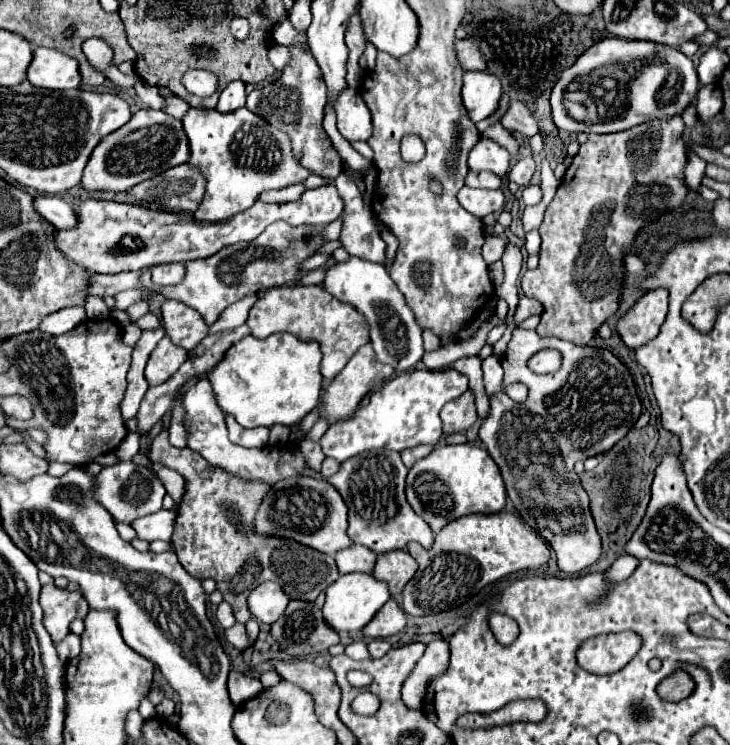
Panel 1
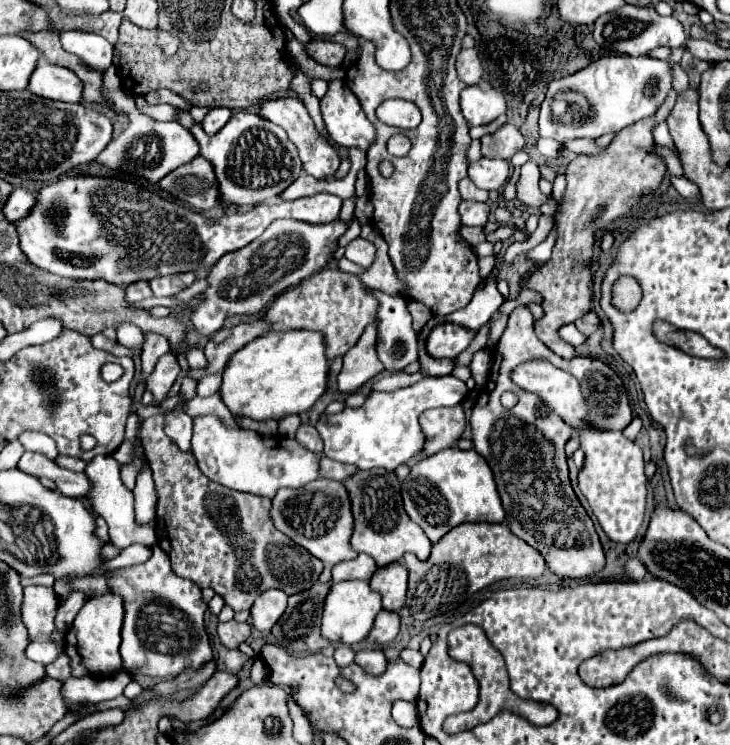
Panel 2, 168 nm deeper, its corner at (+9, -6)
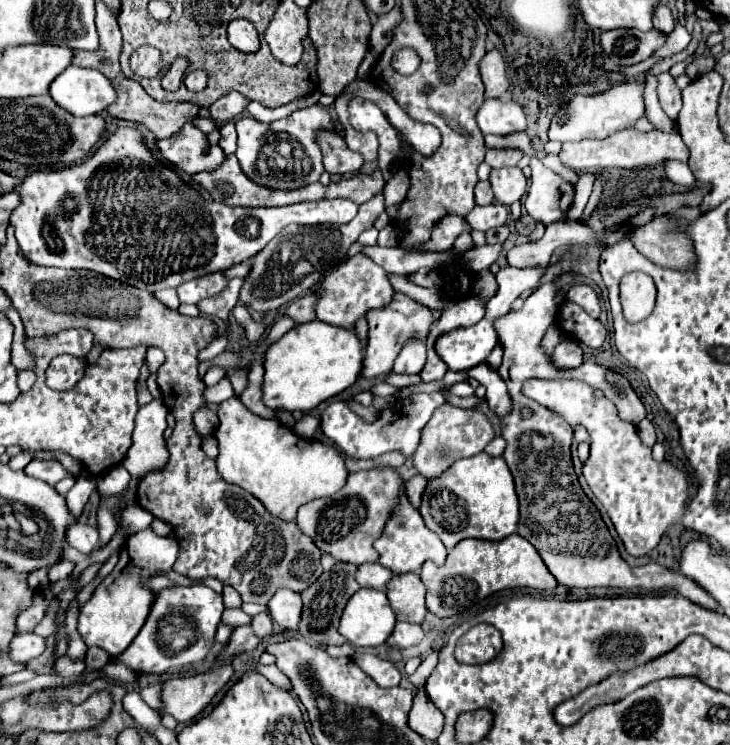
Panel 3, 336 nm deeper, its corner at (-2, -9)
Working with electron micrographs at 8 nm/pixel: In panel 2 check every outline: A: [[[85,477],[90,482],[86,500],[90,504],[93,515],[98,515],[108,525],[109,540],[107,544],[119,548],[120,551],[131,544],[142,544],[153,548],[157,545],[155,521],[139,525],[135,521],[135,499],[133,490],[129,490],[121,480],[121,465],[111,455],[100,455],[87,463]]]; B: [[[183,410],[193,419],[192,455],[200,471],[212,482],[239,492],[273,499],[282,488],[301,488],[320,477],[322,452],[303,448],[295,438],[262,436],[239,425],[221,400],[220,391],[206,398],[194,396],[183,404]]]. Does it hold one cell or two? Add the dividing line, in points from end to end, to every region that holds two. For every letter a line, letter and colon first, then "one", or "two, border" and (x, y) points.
A: one
B: two, border (193, 419), (199, 415), (214, 414), (228, 426), (239, 425)

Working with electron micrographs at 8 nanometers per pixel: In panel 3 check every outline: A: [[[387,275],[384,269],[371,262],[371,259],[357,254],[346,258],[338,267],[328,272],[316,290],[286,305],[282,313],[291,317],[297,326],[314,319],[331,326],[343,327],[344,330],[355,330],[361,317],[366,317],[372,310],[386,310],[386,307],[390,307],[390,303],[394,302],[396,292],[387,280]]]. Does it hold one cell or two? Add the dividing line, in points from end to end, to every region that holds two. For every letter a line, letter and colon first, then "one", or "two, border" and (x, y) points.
A: two, border (316, 290), (312, 309), (313, 318)

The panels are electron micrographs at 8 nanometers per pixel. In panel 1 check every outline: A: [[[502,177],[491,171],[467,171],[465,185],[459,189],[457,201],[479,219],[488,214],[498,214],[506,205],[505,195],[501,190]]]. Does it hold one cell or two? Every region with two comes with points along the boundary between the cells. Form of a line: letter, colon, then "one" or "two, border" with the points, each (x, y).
A: two, border (465, 185), (482, 188), (499, 189)

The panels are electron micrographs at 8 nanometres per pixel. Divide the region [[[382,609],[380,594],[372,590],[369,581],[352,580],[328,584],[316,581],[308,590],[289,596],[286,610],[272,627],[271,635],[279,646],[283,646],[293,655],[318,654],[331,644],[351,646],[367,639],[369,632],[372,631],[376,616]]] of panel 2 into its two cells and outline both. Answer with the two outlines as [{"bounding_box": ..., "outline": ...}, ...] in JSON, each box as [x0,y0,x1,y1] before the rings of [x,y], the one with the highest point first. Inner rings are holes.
[{"bounding_box":[321,580,382,646],"outline":[[[352,580],[331,583],[331,590],[324,603],[321,618],[321,634],[331,644],[351,646],[367,639],[375,623],[376,616],[382,611],[381,597],[369,586],[369,581]]]},{"bounding_box":[271,581,331,656],"outline":[[[316,581],[308,590],[289,596],[284,614],[271,629],[271,635],[279,646],[283,646],[293,655],[301,656],[321,653],[322,649],[331,645],[330,640],[321,634],[324,603],[330,590],[331,583],[325,584]]]}]

